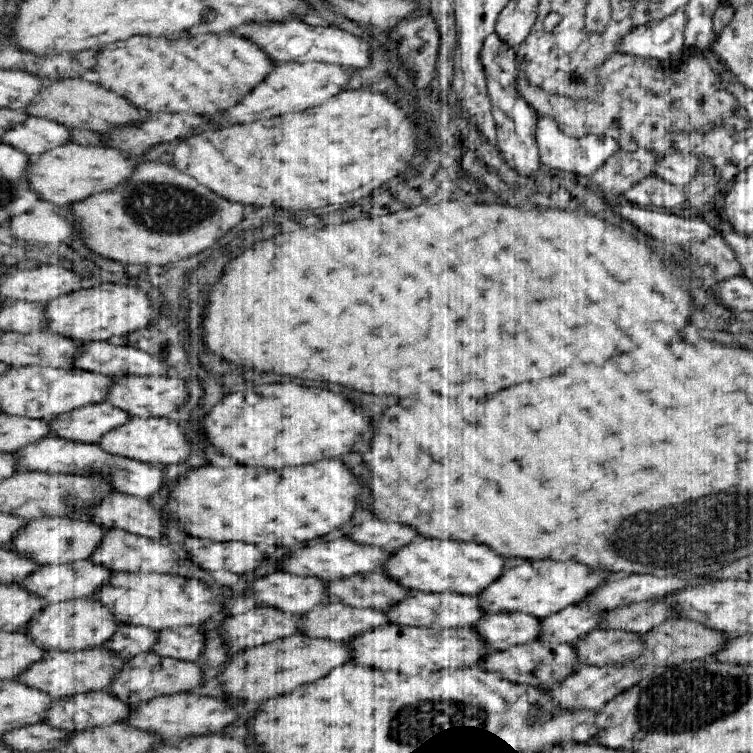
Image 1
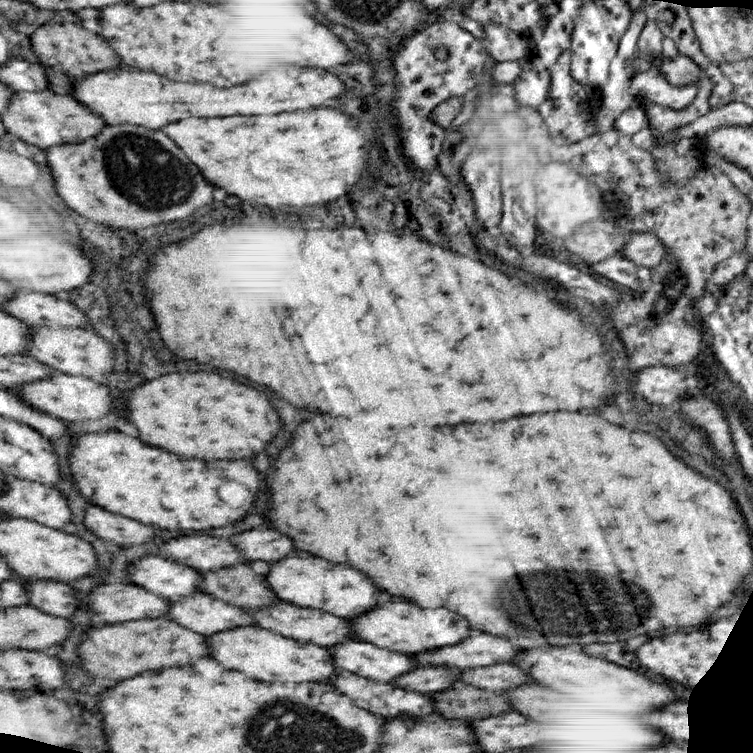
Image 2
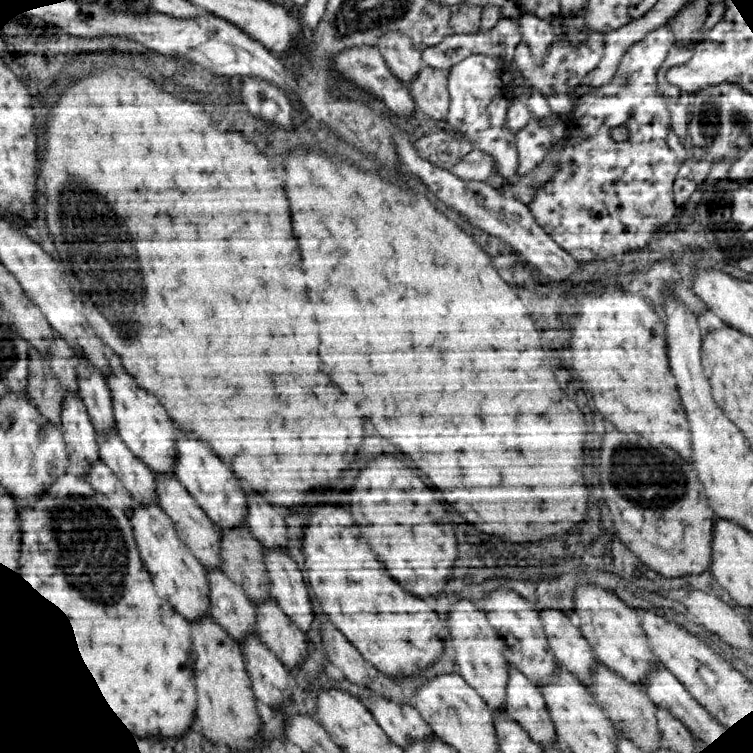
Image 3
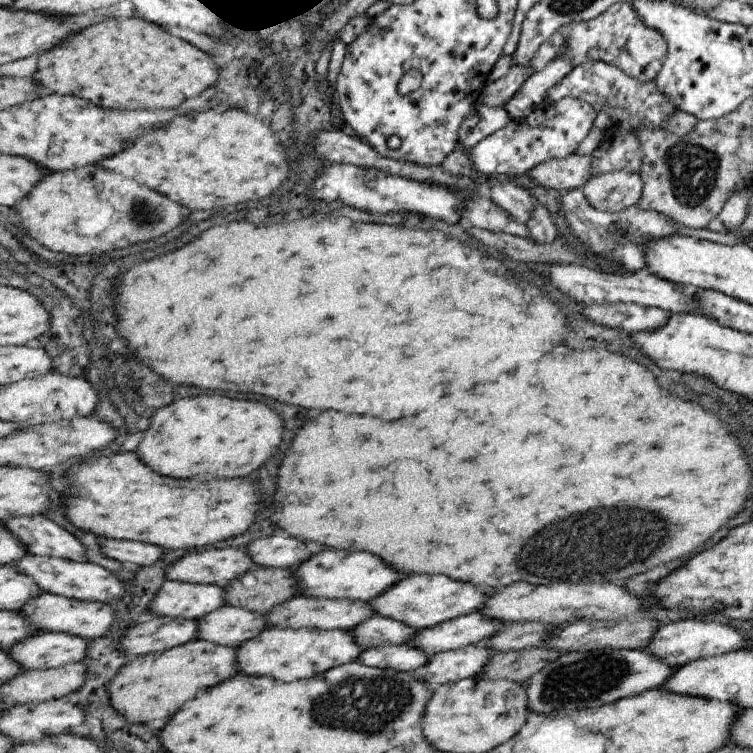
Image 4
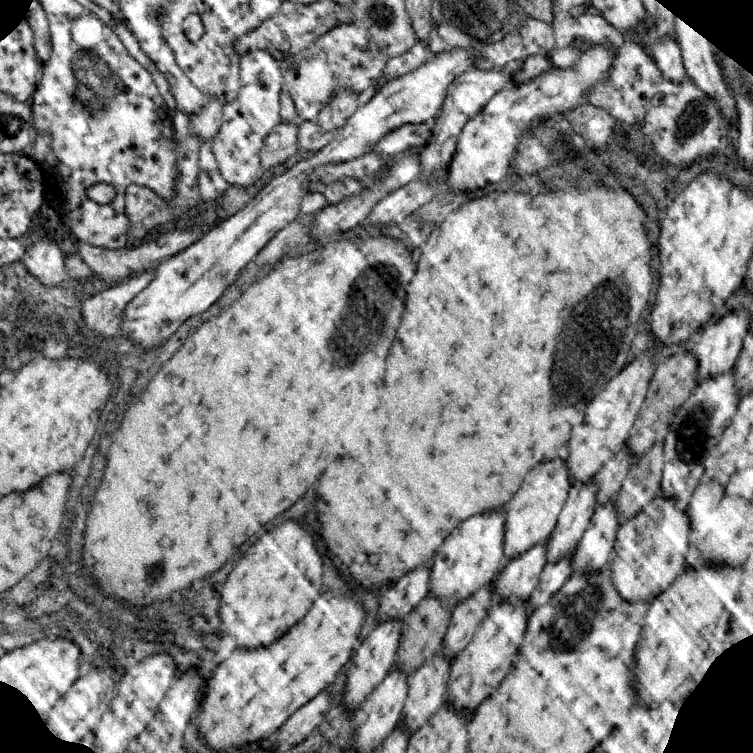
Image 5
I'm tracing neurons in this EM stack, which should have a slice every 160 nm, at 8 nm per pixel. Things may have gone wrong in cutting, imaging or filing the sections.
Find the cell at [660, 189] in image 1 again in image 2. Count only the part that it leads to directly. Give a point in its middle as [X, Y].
[625, 274]

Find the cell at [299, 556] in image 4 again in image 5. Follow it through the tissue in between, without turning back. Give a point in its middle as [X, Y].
[401, 599]

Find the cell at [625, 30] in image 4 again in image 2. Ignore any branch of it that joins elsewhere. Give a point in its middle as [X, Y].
[650, 87]

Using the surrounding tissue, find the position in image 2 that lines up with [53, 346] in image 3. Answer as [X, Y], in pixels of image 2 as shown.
[474, 679]

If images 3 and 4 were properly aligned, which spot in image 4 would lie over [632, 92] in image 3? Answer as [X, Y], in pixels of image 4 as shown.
[473, 6]

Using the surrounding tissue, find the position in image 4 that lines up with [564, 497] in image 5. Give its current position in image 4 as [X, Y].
[431, 618]

